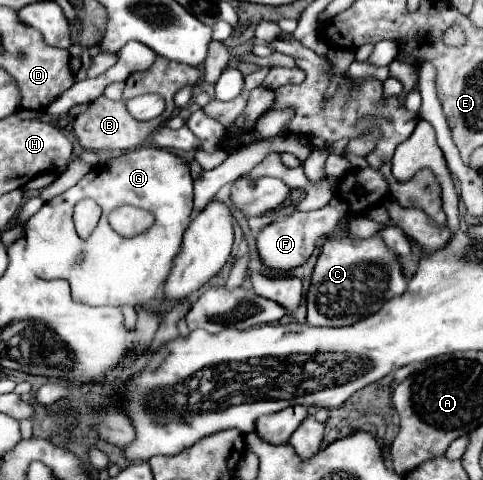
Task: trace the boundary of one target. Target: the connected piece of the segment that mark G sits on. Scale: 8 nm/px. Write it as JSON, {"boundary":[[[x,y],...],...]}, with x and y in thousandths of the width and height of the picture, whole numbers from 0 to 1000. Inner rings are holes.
{"boundary":[[[290,308],[228,333],[211,350],[190,350],[157,388],[108,413],[62,450],[50,471],[58,542],[79,579],[141,583],[153,625],[174,625],[186,638],[290,638],[331,608],[377,508],[393,446],[398,367],[389,346],[360,317]],[[174,413],[190,413],[211,433],[211,454],[178,500],[161,492],[149,458],[153,429]],[[257,425],[315,442],[323,454],[319,471],[273,496],[240,488],[224,467],[224,446]]]}

